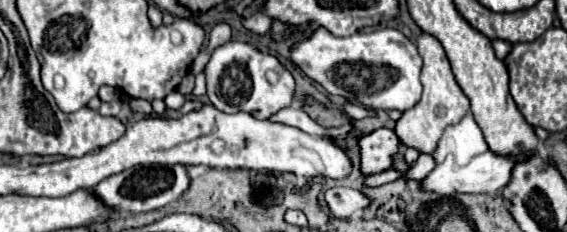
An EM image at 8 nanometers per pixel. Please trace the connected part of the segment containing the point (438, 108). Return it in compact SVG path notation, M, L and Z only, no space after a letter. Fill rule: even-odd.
M422 34L418 38L418 52L424 60L424 70L422 70L422 100L406 110L398 120L396 120L396 134L400 138L400 142L404 146L412 146L422 154L434 154L434 150L438 148L438 142L442 138L442 132L446 126L454 126L458 124L466 112L470 110L470 102L464 96L464 92L460 90L460 86L454 80L454 74L450 70L450 62L446 58L446 52L442 48L442 44L430 36L430 34Z

